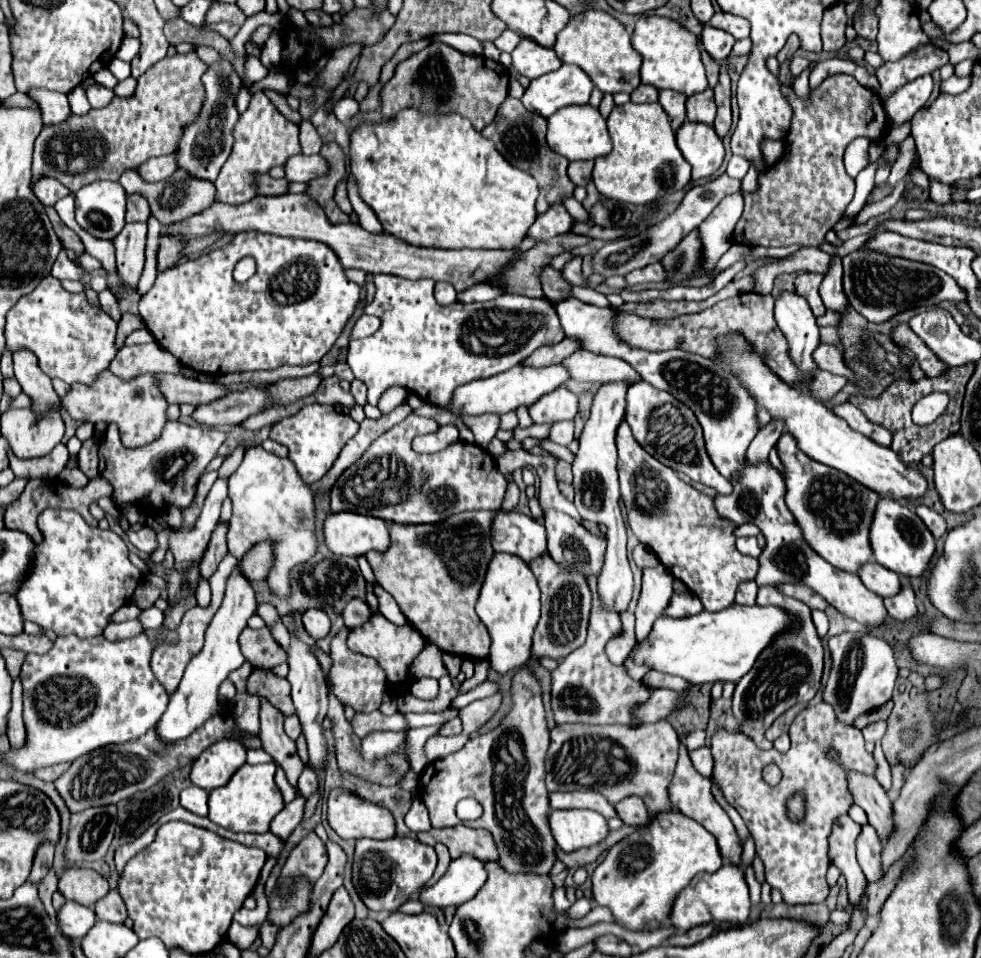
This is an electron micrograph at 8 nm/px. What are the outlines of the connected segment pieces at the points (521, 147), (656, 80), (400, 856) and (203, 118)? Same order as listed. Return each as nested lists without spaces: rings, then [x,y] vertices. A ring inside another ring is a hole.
[[[508,97],[500,105],[496,119],[482,131],[482,135],[488,137],[496,145],[496,149],[508,163],[528,171],[538,181],[538,187],[540,187],[540,195],[536,203],[538,213],[544,213],[554,203],[562,203],[564,195],[574,193],[574,183],[568,179],[568,173],[566,173],[568,159],[556,155],[546,143],[546,119],[536,113],[526,111],[522,101]]]
[[[658,15],[640,17],[636,23],[636,29],[632,33],[632,45],[642,55],[640,79],[644,85],[652,85],[658,91],[674,89],[688,97],[694,93],[700,93],[708,87],[706,71],[700,61],[698,37],[694,33],[690,33],[688,29],[680,27],[680,23],[676,23],[668,17],[658,17]]]
[[[394,837],[386,841],[358,839],[352,863],[352,883],[372,911],[398,911],[402,903],[412,899],[436,869],[436,851],[418,839]]]
[[[222,57],[218,63],[206,69],[206,73],[202,75],[202,83],[206,87],[206,97],[202,103],[200,115],[192,123],[188,123],[182,131],[182,137],[176,149],[176,165],[178,169],[184,169],[190,177],[214,183],[222,165],[232,153],[232,133],[240,117],[236,109],[236,95],[242,87],[242,79],[236,73],[232,61]]]

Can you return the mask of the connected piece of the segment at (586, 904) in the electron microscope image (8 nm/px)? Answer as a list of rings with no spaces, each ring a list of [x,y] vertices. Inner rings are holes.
[[[582,897],[582,899],[578,899],[578,901],[568,909],[568,919],[582,919],[590,909],[592,909],[592,903],[590,903],[586,897]]]

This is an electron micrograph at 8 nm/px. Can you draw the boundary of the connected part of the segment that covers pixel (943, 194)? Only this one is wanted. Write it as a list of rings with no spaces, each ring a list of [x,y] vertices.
[[[930,178],[930,197],[936,205],[950,205],[952,199],[952,187],[950,185],[942,185],[936,179]]]

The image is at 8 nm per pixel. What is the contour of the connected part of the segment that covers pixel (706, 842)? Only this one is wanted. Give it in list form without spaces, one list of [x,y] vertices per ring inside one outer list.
[[[664,811],[664,813],[658,813],[648,827],[636,829],[632,835],[628,835],[608,851],[608,855],[592,875],[594,903],[608,907],[616,917],[616,923],[626,929],[652,931],[652,929],[658,929],[664,919],[668,919],[670,905],[676,893],[680,893],[682,887],[686,887],[696,873],[700,871],[714,873],[722,863],[724,861],[720,857],[720,851],[712,833],[708,833],[700,823],[696,823],[692,817],[680,811]]]

